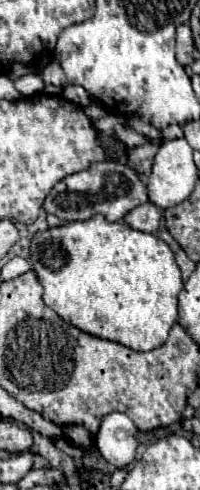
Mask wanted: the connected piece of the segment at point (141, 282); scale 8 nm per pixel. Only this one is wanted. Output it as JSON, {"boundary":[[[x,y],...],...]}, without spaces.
{"boundary":[[[94,215],[86,221],[72,221],[38,231],[30,241],[28,263],[44,287],[44,303],[66,323],[84,333],[122,343],[134,351],[150,351],[168,339],[168,333],[176,323],[182,279],[170,247],[160,237],[136,231],[124,221],[110,223],[104,219],[104,215]]]}

